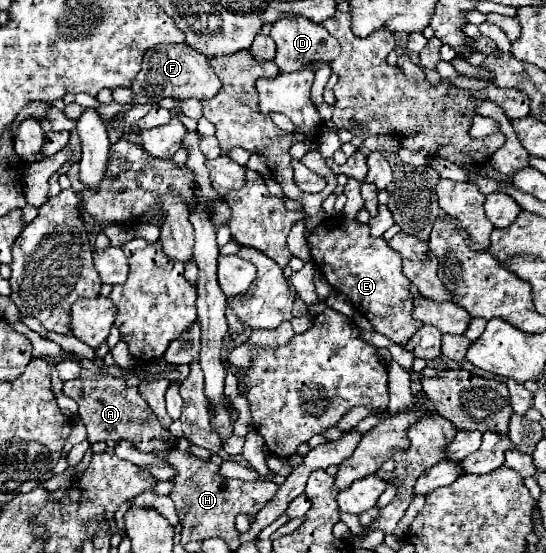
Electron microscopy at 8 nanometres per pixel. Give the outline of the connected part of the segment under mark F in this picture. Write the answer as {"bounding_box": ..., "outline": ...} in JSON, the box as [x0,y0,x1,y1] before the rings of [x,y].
{"bounding_box":[132,44,222,104],"outline":[[[156,44],[156,48],[150,48],[146,52],[142,70],[132,82],[132,92],[136,104],[148,104],[164,96],[182,100],[186,98],[206,100],[216,96],[216,92],[220,92],[220,86],[222,86],[220,78],[210,68],[208,60],[204,60],[204,56],[200,56],[196,50],[188,48],[186,44]]]}

